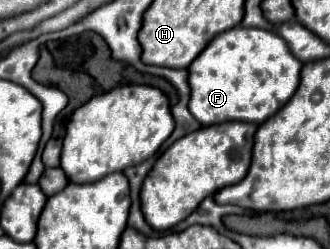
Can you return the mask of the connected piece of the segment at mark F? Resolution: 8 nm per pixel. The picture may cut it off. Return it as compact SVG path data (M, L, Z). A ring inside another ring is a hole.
M235 26L215 36L205 46L205 52L187 68L191 86L189 112L203 126L227 120L263 124L285 106L297 90L301 66L303 64L289 52L285 40L275 32Z

